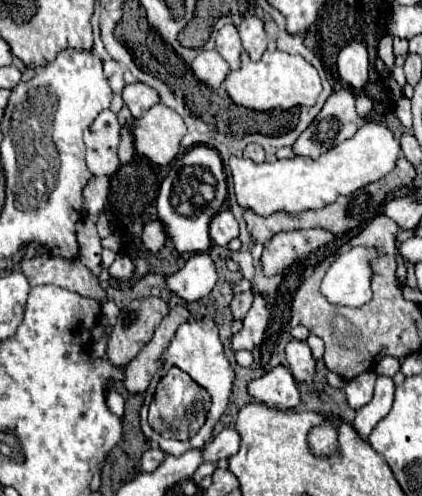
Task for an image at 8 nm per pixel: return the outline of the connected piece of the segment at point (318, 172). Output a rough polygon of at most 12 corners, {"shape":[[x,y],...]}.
{"shape":[[368,121],[318,159],[230,157],[238,203],[268,217],[334,203],[396,167]]}

